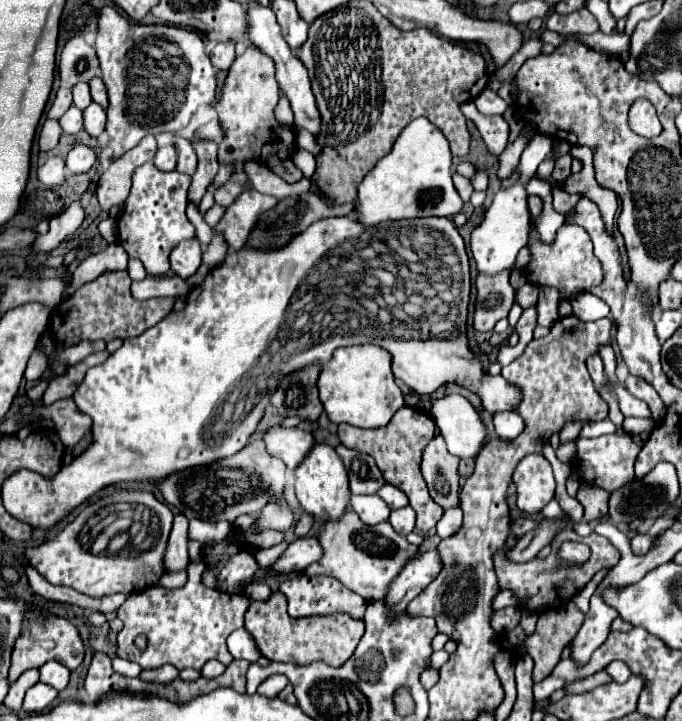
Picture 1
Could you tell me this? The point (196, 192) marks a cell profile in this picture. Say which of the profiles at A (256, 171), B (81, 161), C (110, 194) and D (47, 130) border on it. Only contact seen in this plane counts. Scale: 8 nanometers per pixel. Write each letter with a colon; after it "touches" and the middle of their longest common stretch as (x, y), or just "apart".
A: apart
B: apart
C: apart
D: apart

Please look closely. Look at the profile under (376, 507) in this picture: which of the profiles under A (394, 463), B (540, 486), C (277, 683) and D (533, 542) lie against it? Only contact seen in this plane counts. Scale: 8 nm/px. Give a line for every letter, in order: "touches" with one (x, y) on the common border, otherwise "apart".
A: apart
B: apart
C: apart
D: apart

